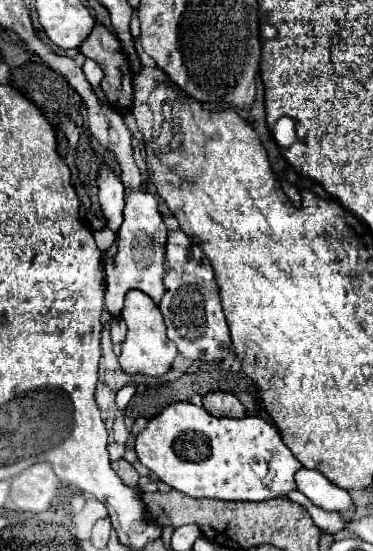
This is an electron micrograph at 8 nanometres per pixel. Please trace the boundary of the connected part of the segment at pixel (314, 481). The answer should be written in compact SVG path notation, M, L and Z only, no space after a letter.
M300 468L296 472L296 484L302 494L306 494L316 506L324 510L334 510L334 512L346 512L352 506L352 498L346 490L334 486L332 482L326 480L326 476L318 470L308 470Z

